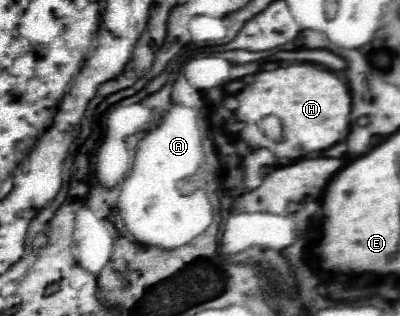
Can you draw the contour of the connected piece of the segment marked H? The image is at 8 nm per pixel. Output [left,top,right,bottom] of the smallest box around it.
[235,64,351,160]

